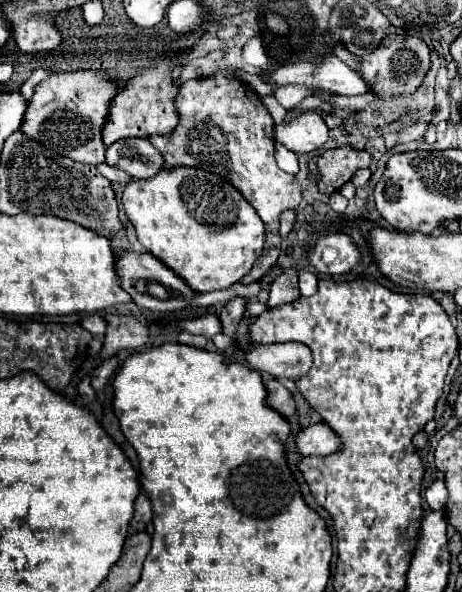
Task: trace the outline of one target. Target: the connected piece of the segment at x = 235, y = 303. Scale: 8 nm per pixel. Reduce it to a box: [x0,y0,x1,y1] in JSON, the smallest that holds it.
[220,298,246,340]

